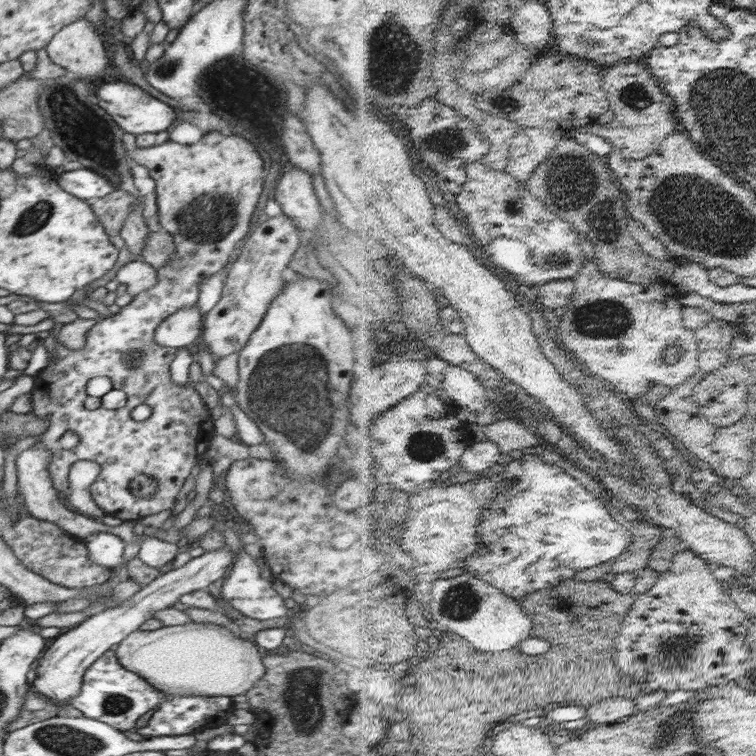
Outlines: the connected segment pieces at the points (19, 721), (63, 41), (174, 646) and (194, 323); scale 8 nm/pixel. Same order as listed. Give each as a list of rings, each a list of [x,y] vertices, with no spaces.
[[[32,685],[27,690],[24,704],[21,707],[21,715],[9,724],[6,734],[10,731],[24,728],[29,724],[57,716],[60,709],[60,706],[50,698],[43,696],[40,692],[36,692]]]
[[[85,18],[67,24],[50,39],[45,47],[52,62],[65,68],[68,73],[77,74],[80,80],[85,80],[87,83],[100,79],[98,74],[102,74],[106,66],[112,63],[110,48],[100,41],[99,35],[96,35],[94,30],[94,25]]]
[[[188,624],[163,626],[152,631],[131,632],[115,650],[119,663],[141,676],[164,694],[174,696],[240,696],[250,690],[265,674],[264,653],[252,640],[236,637],[230,626]]]
[[[194,306],[182,308],[168,316],[154,331],[154,342],[158,346],[178,350],[197,341],[201,336],[202,312]]]

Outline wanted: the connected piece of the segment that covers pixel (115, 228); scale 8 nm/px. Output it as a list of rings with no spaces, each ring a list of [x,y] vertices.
[[[114,190],[110,194],[90,202],[98,222],[104,227],[108,236],[121,233],[125,220],[129,217],[134,198],[123,190]]]

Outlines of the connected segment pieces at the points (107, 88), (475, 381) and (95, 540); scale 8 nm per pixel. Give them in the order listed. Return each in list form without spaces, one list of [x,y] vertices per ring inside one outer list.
[[[129,82],[102,83],[93,99],[112,117],[112,120],[130,134],[146,134],[146,132],[164,132],[176,120],[180,110],[170,107],[158,98],[150,95],[138,86]]]
[[[448,365],[444,370],[445,379],[442,386],[447,394],[460,408],[466,407],[477,412],[484,412],[490,398],[486,383],[481,381],[474,372],[462,366]]]
[[[94,532],[83,539],[88,556],[92,564],[100,564],[100,566],[108,568],[116,568],[124,565],[124,549],[125,542],[114,533]]]

